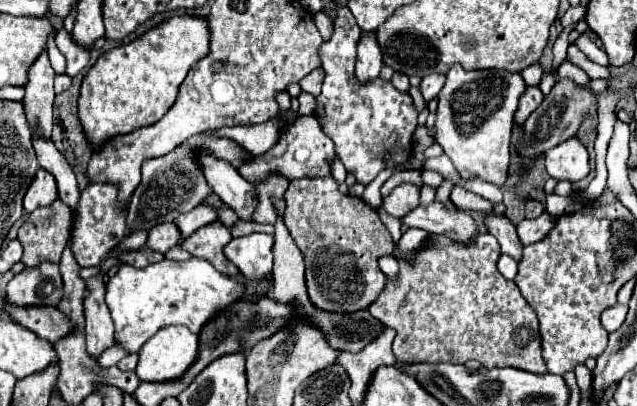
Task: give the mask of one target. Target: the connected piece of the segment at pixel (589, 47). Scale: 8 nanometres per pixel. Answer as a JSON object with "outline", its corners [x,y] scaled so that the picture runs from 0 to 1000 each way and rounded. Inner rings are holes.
{"outline":[[[911,89],[907,99],[904,99],[904,113],[929,148],[929,153],[936,153],[936,158],[945,158],[945,163],[954,163],[954,138],[948,133],[948,123],[942,123],[932,103],[926,103],[920,89]]]}

